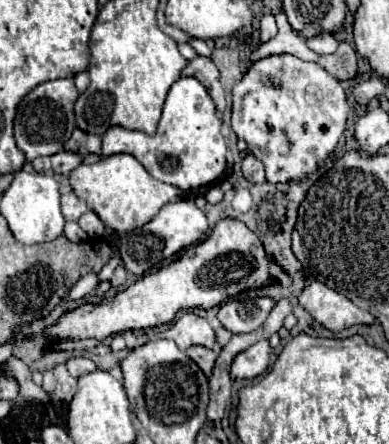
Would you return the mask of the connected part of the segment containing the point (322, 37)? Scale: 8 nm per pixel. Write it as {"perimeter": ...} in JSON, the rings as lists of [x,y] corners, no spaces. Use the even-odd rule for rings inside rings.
{"perimeter":[[[324,31],[320,35],[316,35],[316,37],[306,39],[306,43],[318,55],[330,55],[330,53],[334,53],[338,49],[338,39],[334,35],[330,35],[330,33],[324,33]]]}

